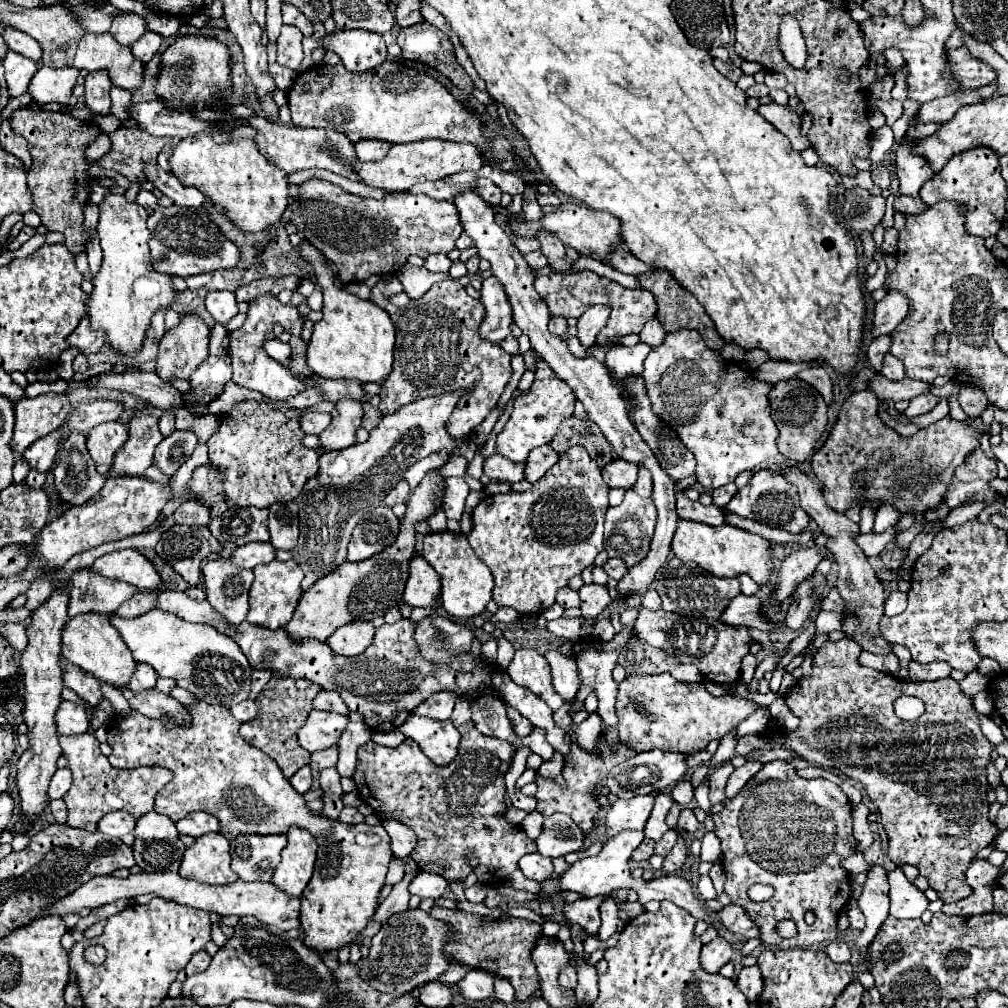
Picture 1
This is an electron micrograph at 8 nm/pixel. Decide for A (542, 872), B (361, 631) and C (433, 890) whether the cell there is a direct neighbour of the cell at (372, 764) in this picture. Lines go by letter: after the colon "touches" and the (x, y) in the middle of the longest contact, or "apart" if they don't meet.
A: touches (524, 855)
B: apart
C: touches (435, 873)

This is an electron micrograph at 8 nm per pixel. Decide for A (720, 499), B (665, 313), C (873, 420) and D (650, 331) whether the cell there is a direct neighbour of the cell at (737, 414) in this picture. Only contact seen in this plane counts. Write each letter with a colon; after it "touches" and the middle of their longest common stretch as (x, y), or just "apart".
A: touches (721, 486)
B: touches (699, 334)
C: apart
D: touches (662, 341)

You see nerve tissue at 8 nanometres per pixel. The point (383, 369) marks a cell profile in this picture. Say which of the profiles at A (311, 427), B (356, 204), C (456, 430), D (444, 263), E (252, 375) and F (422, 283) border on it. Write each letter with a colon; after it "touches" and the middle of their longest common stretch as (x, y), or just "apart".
A: apart
B: touches (321, 253)
C: touches (395, 333)
D: apart
E: touches (306, 362)
F: apart

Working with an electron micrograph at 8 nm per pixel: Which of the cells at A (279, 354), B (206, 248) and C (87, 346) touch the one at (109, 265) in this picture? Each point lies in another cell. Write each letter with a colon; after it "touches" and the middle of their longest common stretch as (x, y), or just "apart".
A: apart
B: touches (149, 249)
C: touches (94, 330)

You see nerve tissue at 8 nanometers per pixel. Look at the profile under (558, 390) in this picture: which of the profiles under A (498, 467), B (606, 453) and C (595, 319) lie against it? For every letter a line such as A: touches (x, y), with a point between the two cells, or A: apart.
A: touches (509, 459)
B: touches (560, 427)
C: apart

